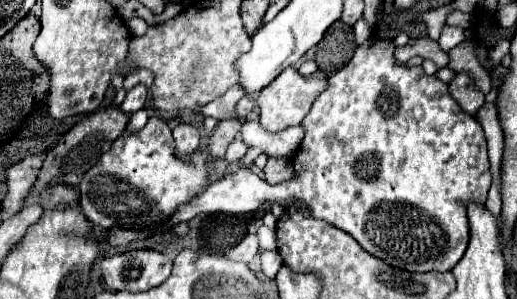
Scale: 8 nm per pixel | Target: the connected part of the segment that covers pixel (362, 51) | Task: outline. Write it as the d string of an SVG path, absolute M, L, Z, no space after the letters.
M369 35L367 41L361 47L357 47L357 53L353 55L353 59L343 69L339 69L337 73L333 73L327 79L325 91L321 91L317 95L315 103L311 105L311 111L301 121L301 127L305 129L305 137L303 137L303 143L301 143L301 147L297 149L297 153L293 157L293 171L295 173L289 181L283 181L283 183L277 183L277 185L267 185L267 182L263 181L261 177L257 177L253 171L241 169L241 171L237 171L229 177L223 177L221 181L211 183L189 205L179 207L179 211L169 221L169 225L177 223L177 221L189 221L197 213L235 213L235 215L239 215L239 213L251 213L257 207L261 207L263 203L277 203L281 207L289 207L291 201L299 201L303 209L307 207L311 217L321 219L321 221L349 233L365 251L369 251L377 259L383 259L391 267L405 269L405 271L411 271L411 273L427 273L427 271L451 271L459 263L459 259L463 257L465 247L469 243L469 225L467 225L465 203L467 201L485 203L487 191L489 191L489 185L491 185L491 173L489 173L489 159L487 159L487 145L485 145L483 127L477 123L475 117L463 113L463 109L455 103L455 99L451 99L445 83L441 83L433 75L427 77L423 73L423 67L407 67L405 63L397 63L393 59L393 41L391 39L377 39L375 35Z

